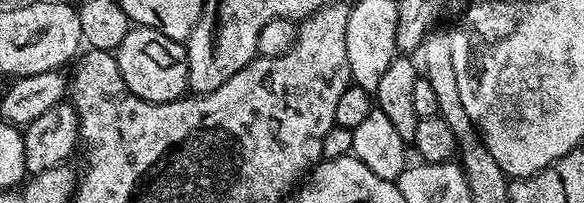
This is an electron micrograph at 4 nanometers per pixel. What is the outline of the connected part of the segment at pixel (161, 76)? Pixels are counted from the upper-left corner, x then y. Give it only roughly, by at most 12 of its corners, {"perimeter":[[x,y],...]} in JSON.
{"perimeter":[[131,26],[116,52],[130,94],[172,103],[187,94],[186,48]]}

